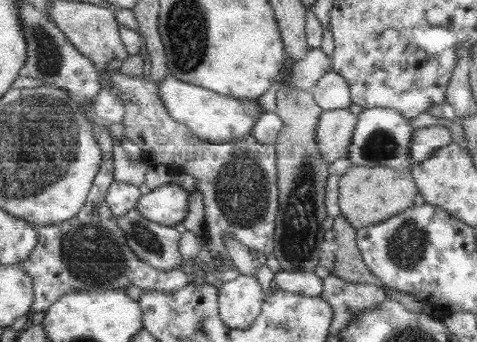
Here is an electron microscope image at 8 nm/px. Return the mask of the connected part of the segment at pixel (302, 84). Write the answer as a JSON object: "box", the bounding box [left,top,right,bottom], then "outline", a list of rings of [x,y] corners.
{"box":[287,48,334,90],"outline":[[[312,48],[308,51],[306,58],[296,62],[287,81],[289,85],[298,89],[310,90],[322,77],[333,70],[334,65],[332,57],[324,55],[322,49]]]}

